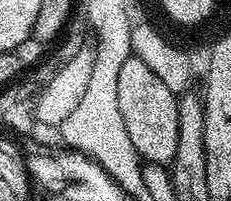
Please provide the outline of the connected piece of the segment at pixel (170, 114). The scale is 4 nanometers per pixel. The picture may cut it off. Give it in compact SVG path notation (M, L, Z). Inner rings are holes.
M133 56L120 68L117 88L118 108L136 153L147 164L171 164L178 145L177 94L170 91L146 63Z

